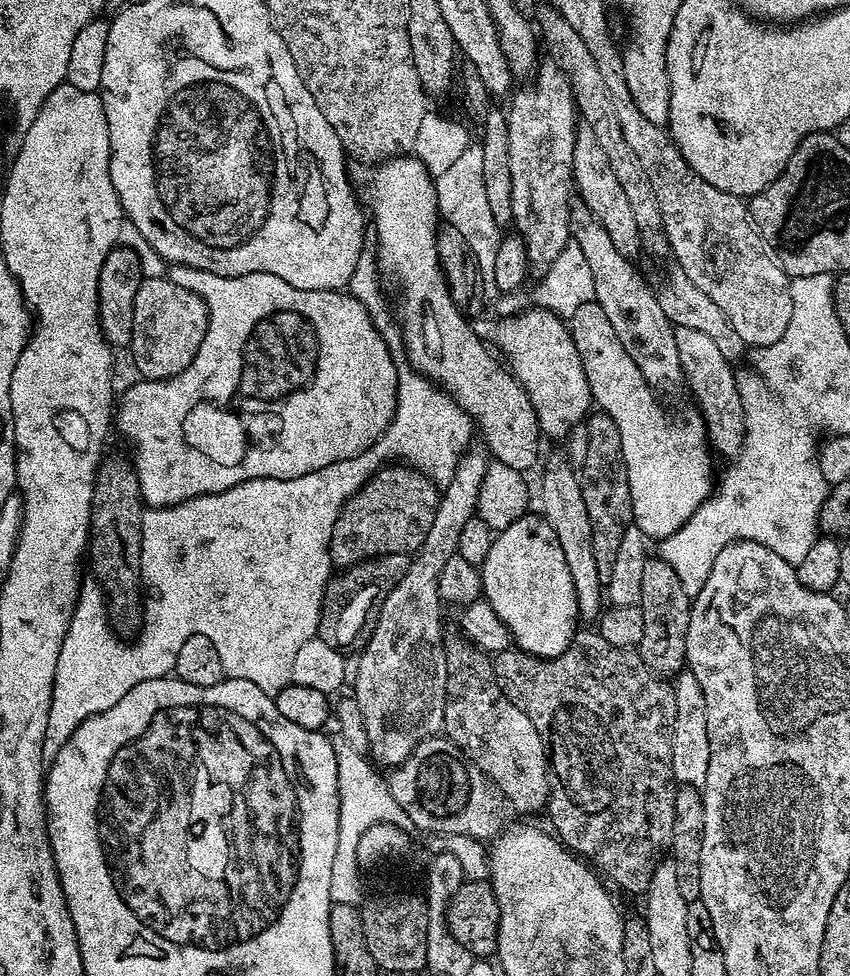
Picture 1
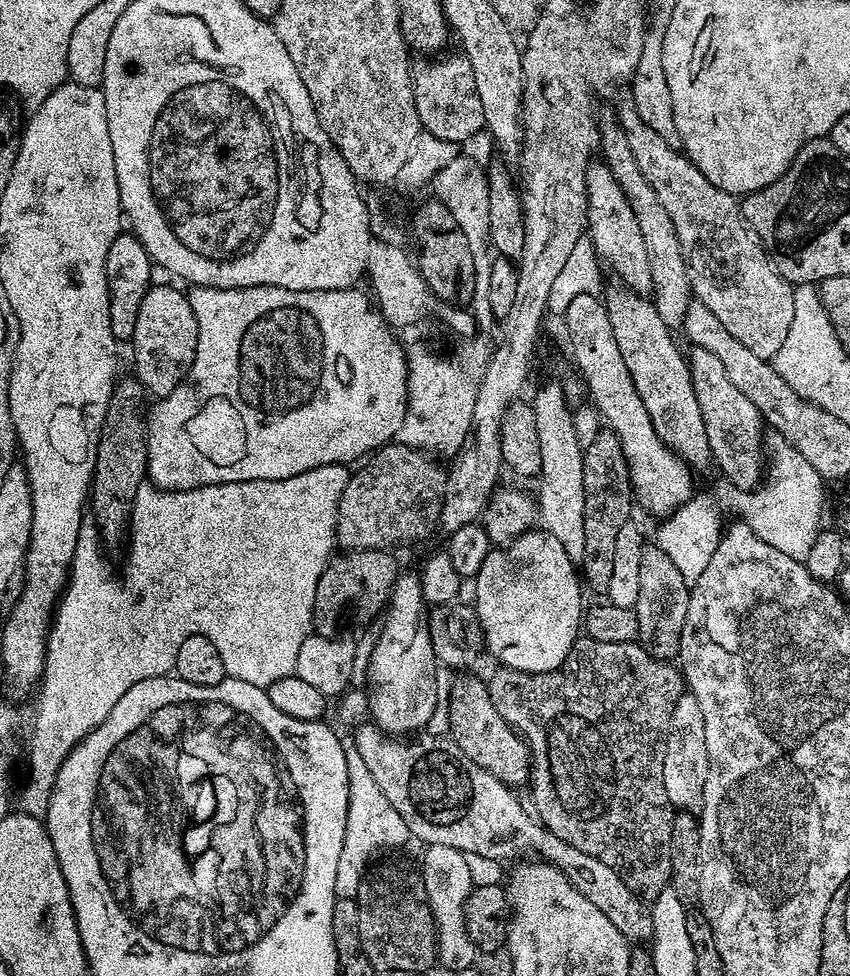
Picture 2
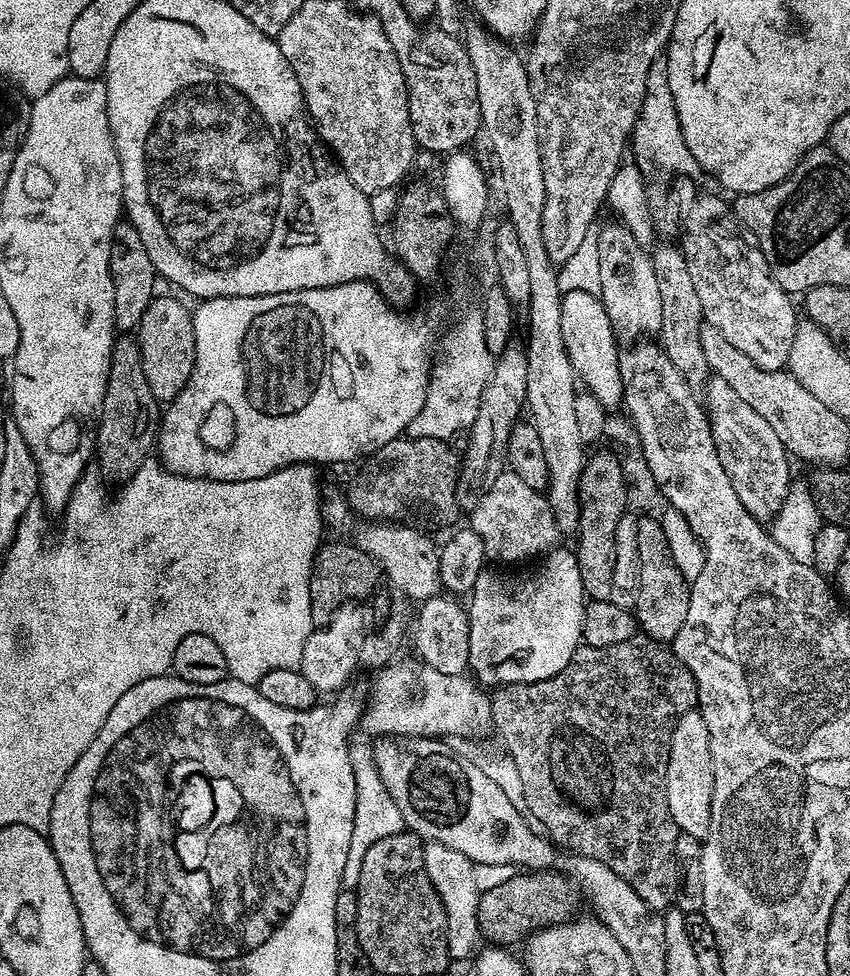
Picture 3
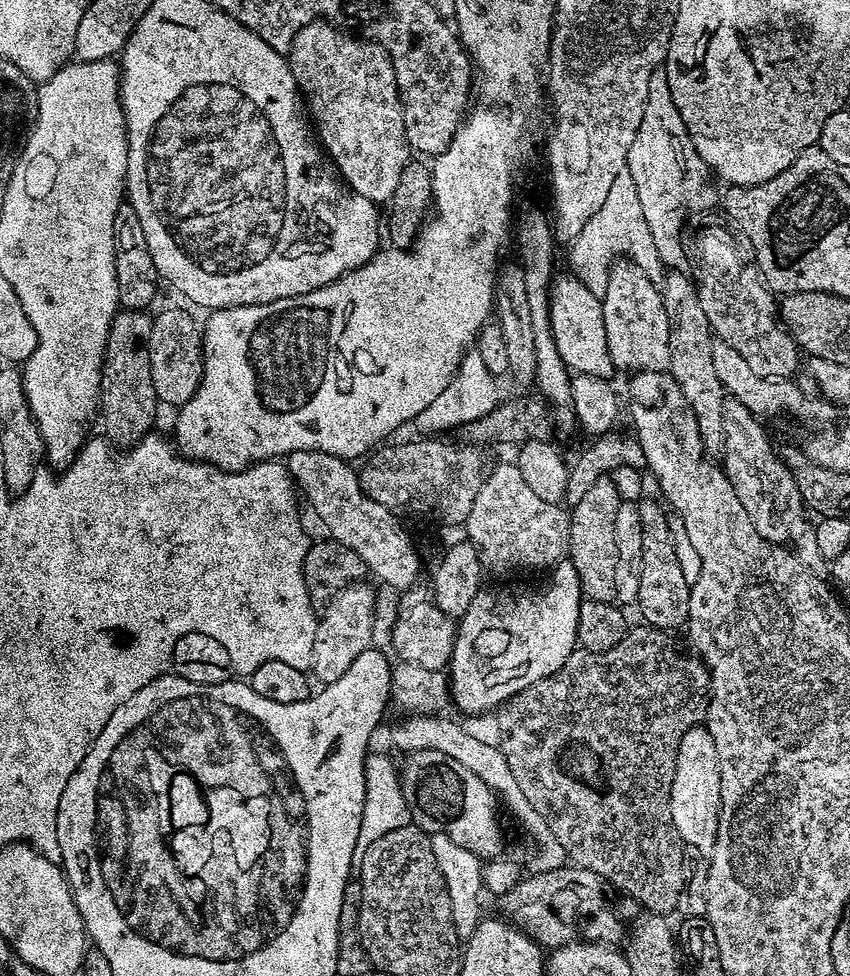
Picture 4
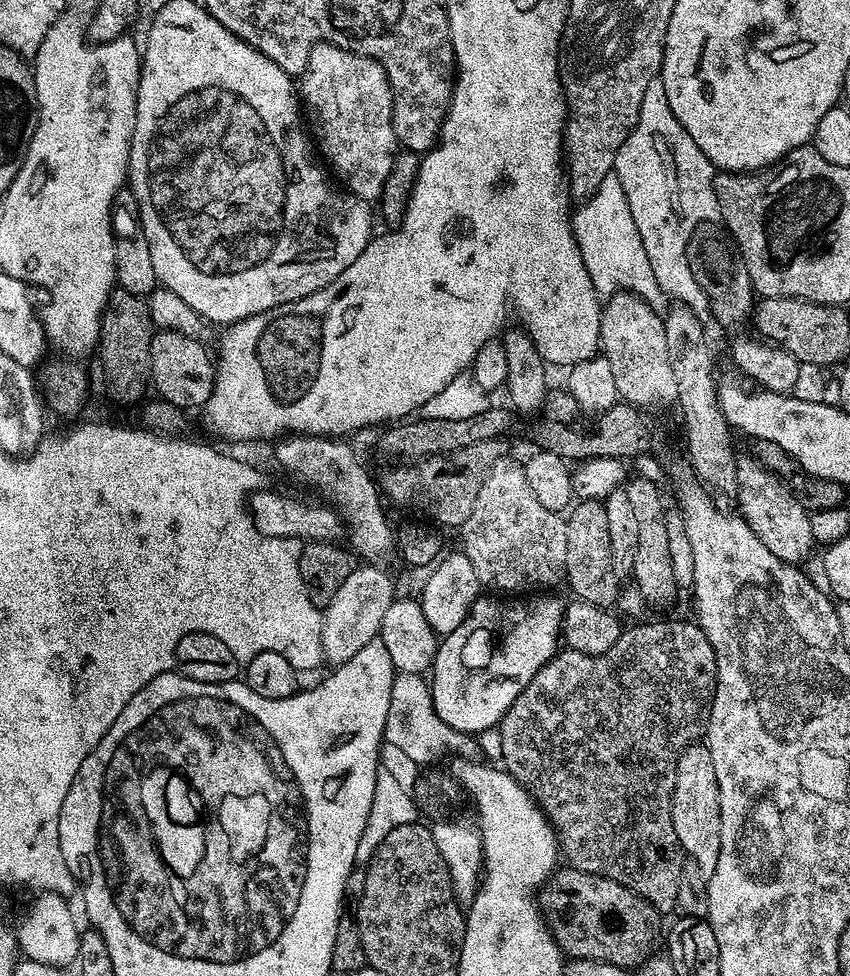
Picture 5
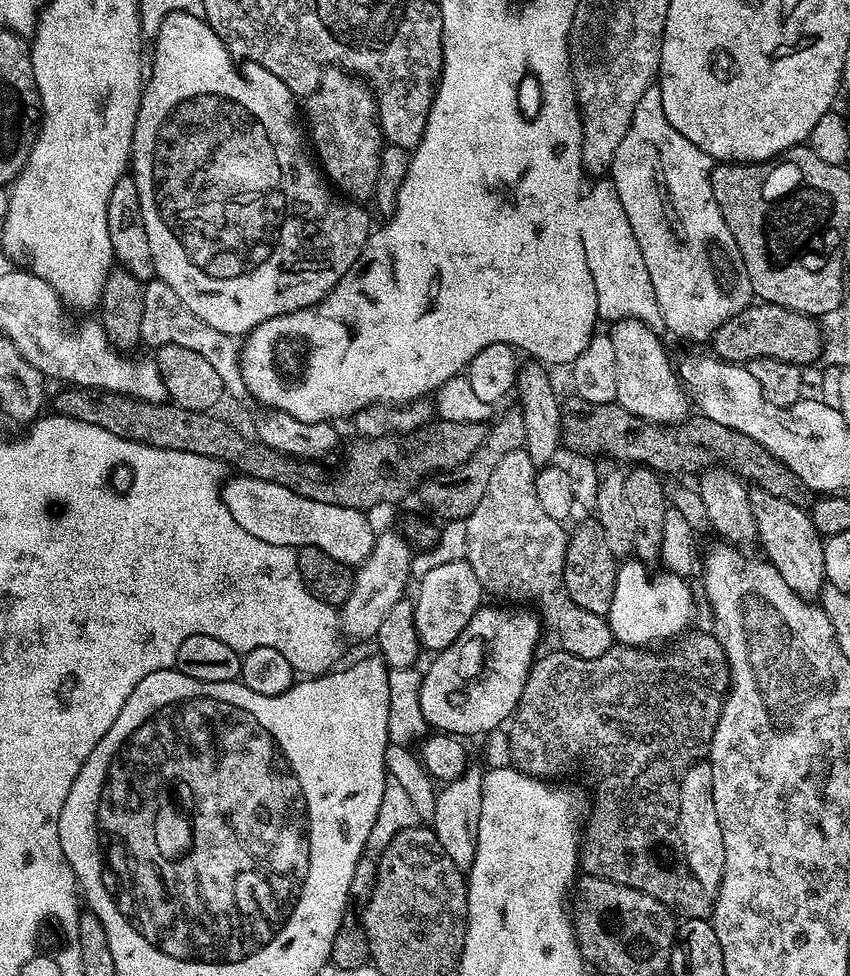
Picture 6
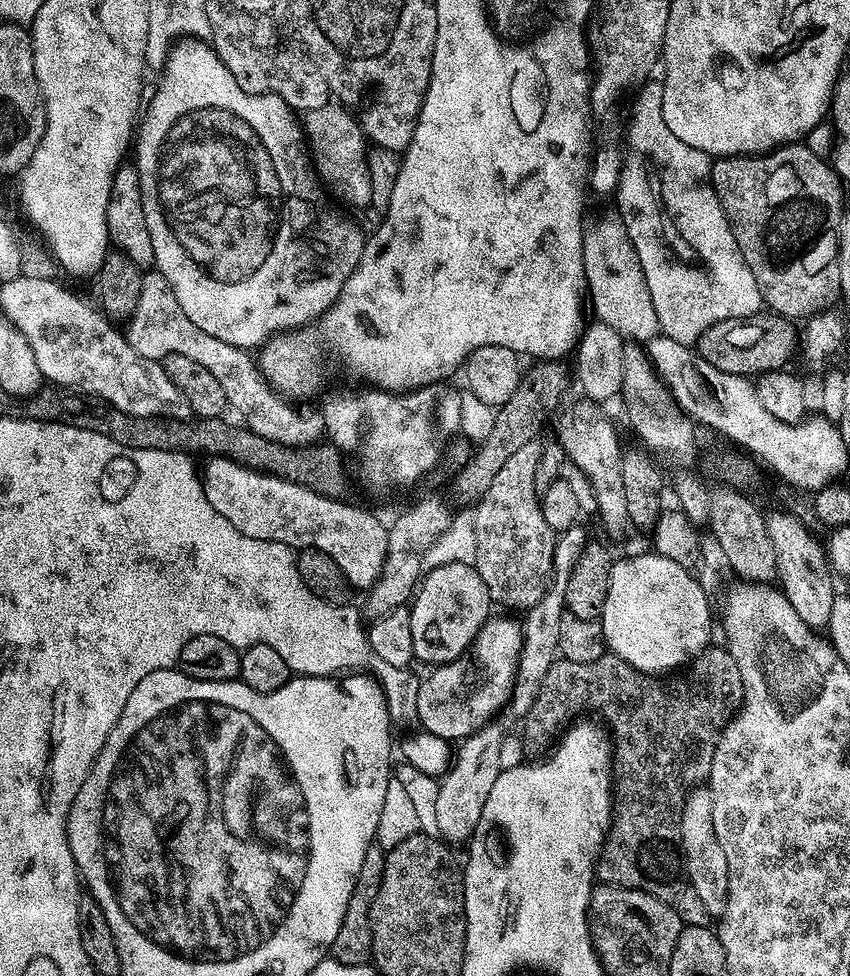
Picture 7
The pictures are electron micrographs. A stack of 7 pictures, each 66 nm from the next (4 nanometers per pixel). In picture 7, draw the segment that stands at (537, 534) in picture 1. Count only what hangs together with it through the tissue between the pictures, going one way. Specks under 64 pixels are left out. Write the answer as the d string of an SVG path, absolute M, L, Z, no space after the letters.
M493 615L491 618L485 620L484 625L480 628L479 632L476 633L474 639L471 641L470 647L465 651L463 656L450 661L448 664L435 665L435 667L429 671L432 673L430 673L428 677L423 677L423 679L420 680L416 719L419 727L423 729L423 731L436 734L439 738L446 739L449 742L459 742L468 737L471 732L477 732L483 724L489 723L489 721L495 717L492 715L494 715L503 704L505 707L505 705L509 703L512 694L512 685L516 683L516 670L520 667L520 651L524 645L524 629L519 619L507 620L504 616L495 616L496 615Z

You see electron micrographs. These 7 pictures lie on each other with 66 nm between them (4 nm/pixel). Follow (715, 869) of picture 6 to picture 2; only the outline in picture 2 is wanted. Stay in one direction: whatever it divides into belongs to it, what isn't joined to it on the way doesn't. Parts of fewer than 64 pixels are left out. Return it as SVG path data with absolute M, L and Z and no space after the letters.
M690 694L678 698L678 706L674 706L666 739L668 753L662 770L662 782L666 782L666 794L673 808L689 814L699 813L700 807L704 805L704 787L708 773L706 722L702 719L702 710L698 707L698 702Z

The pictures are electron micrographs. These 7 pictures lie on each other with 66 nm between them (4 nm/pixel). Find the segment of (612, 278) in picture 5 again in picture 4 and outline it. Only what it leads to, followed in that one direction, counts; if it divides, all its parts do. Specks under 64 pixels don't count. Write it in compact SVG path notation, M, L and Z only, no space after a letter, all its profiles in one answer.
M626 166L615 172L606 197L598 210L591 215L575 239L569 245L568 262L571 275L579 278L584 286L595 296L601 297L605 292L608 267L613 259L629 258L655 284L661 283L664 277L664 265L660 261L653 235L642 215L641 202L634 187L634 180Z

